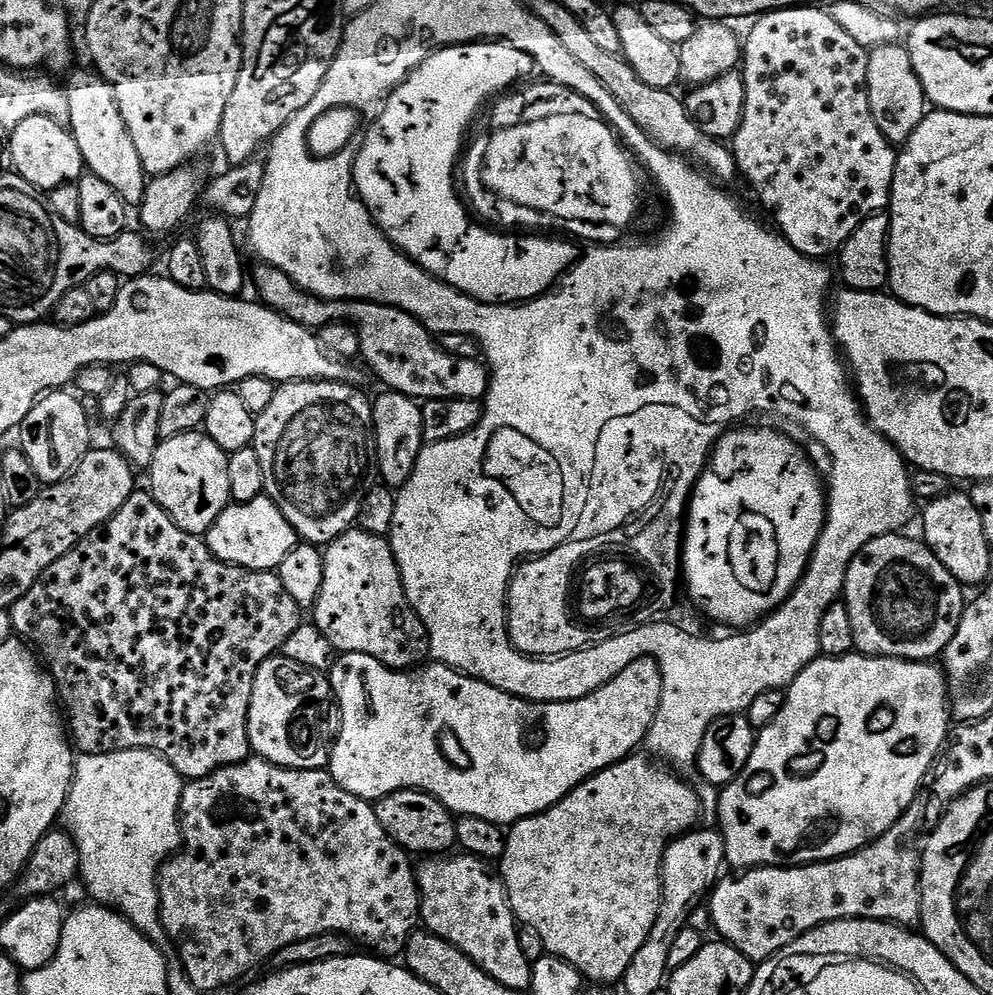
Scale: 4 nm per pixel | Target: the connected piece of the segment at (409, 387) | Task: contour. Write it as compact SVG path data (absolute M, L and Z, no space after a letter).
M260 262L257 268L250 272L250 280L256 283L256 292L259 303L266 308L272 308L278 315L293 320L303 328L319 330L327 324L351 324L352 329L360 339L359 359L384 383L385 389L400 392L403 396L409 396L417 402L430 400L475 400L483 401L488 395L488 381L490 373L480 360L467 360L466 358L454 358L452 354L446 354L439 346L437 337L428 331L427 326L420 320L415 320L409 312L395 308L389 304L375 304L373 300L321 300L317 296L311 296L301 290L286 274L269 264Z

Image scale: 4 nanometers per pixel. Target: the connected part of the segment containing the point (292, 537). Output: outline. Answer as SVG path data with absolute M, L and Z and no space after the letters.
M263 495L254 498L254 502L229 503L214 526L210 526L206 533L206 543L209 550L222 562L255 572L270 572L279 569L286 554L296 548L298 537L282 510L278 510L275 502Z

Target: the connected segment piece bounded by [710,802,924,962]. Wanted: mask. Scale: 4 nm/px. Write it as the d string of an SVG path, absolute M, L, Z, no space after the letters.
M920 802L912 804L902 814L902 818L898 818L898 822L894 822L894 826L890 826L890 830L886 830L886 834L879 836L873 844L866 845L861 852L853 852L852 855L842 856L838 860L825 860L823 864L801 864L794 868L753 868L741 871L739 874L732 874L736 876L730 877L729 880L727 878L721 879L710 893L712 924L716 927L717 934L720 935L717 937L723 943L731 944L733 948L737 948L748 960L763 962L781 952L786 946L790 946L790 942L794 942L802 934L835 920L883 920L885 924L897 926L915 925L920 919L920 858L917 849L912 849L908 843L911 842L912 835L920 828L920 819L924 816L922 804Z

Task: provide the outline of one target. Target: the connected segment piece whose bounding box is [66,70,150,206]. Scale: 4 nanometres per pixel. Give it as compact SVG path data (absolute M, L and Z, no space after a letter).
M73 71L73 76L66 83L70 106L67 127L74 142L78 142L78 150L82 150L85 169L91 175L102 178L102 182L111 186L114 194L118 194L125 204L139 206L150 177L142 166L142 158L138 158L138 150L134 146L134 138L130 138L130 130L126 130L126 122L122 122L122 114L112 96L111 86L95 71L87 71Z

